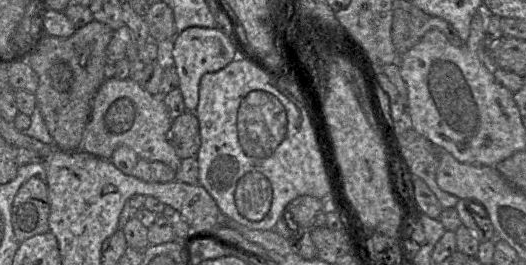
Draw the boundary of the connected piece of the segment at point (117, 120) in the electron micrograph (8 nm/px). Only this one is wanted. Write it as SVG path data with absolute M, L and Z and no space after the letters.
M131 78L105 79L94 96L90 117L83 132L81 150L110 160L118 147L127 146L140 159L162 162L177 171L182 160L169 142L172 119L161 97L151 95Z

